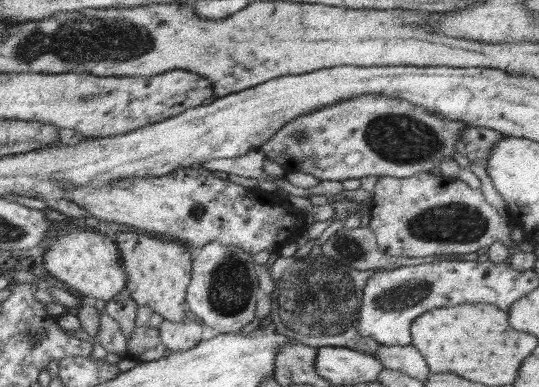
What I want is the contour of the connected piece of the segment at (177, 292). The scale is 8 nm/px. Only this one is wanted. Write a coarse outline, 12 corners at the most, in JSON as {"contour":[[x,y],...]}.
{"contour":[[117,232],[125,290],[172,322],[186,316],[192,251]]}

